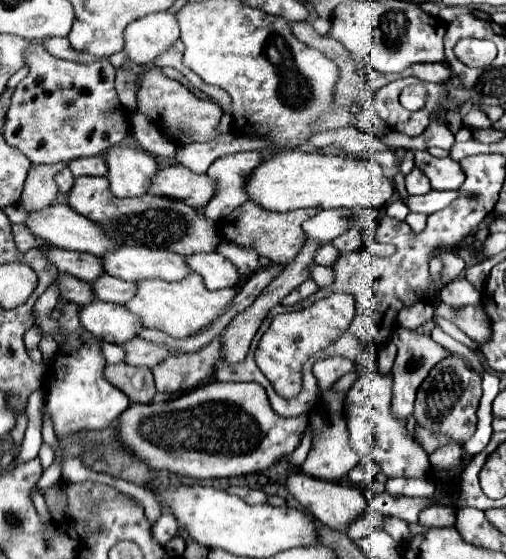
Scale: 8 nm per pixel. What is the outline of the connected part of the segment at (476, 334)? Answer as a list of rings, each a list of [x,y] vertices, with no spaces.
[[[439,301],[435,305],[435,317],[447,319],[453,325],[457,325],[467,337],[475,339],[475,341],[485,341],[489,339],[489,323],[487,317],[483,315],[483,307],[481,305],[467,305],[461,309],[453,309],[451,305]]]

